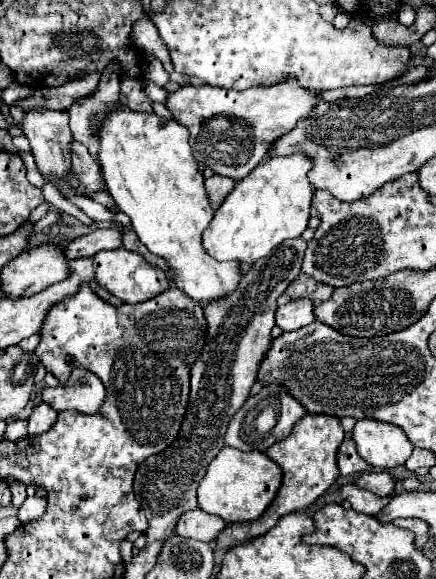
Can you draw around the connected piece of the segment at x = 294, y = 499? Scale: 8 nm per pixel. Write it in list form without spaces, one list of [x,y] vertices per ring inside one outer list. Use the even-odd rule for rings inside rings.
[[[307,413],[295,425],[293,433],[287,439],[271,445],[265,451],[267,457],[273,459],[281,467],[281,471],[283,471],[281,487],[279,487],[275,499],[271,501],[271,505],[267,507],[265,515],[261,519],[255,519],[255,521],[243,521],[243,523],[227,525],[223,529],[223,533],[219,533],[219,539],[213,541],[213,547],[215,549],[231,549],[231,547],[235,547],[239,543],[247,543],[247,541],[259,537],[261,533],[267,533],[277,523],[277,519],[281,515],[287,515],[287,513],[311,507],[339,477],[337,449],[339,449],[343,437],[345,437],[345,433],[341,429],[339,419],[329,417],[329,415]]]

